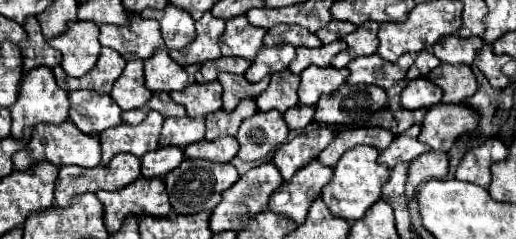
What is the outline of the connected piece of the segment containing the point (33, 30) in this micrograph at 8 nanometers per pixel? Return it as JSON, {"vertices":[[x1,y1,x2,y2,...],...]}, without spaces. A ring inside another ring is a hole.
{"vertices":[[36,16,26,18,24,30,28,32,28,38,26,38,26,42,18,44,20,54,24,58,24,70,34,70,38,66,46,66,46,68,58,66,60,54,58,54,58,50,50,48,50,44,42,36,42,30,40,30]]}

